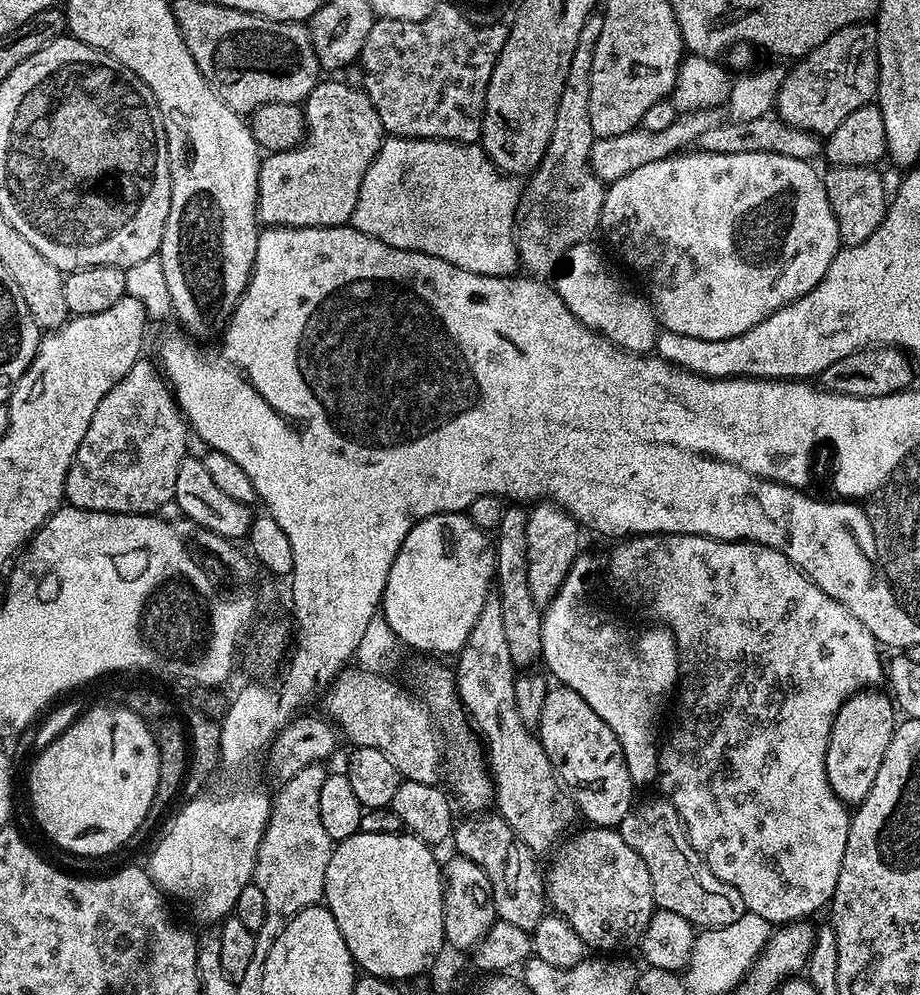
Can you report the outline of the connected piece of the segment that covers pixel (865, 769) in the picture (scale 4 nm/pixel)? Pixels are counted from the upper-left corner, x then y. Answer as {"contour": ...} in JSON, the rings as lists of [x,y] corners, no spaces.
{"contour":[[[880,690],[855,692],[841,706],[834,718],[830,742],[826,746],[826,778],[838,799],[849,806],[858,806],[866,798],[866,794],[870,794],[870,786],[874,786],[874,778],[878,778],[878,766],[882,766],[882,758],[886,758],[886,746],[890,746],[890,738],[898,723],[893,697],[887,691],[876,691]]]}

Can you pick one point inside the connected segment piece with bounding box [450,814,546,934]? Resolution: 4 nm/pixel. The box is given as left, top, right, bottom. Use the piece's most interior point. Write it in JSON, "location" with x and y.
{"location":[519,898]}

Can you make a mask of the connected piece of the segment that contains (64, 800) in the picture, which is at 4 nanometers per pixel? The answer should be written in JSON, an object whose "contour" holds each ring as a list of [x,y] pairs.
{"contour":[[[104,704],[101,708],[92,708],[84,712],[61,736],[56,736],[52,744],[48,744],[36,756],[32,769],[28,772],[28,800],[32,803],[32,812],[40,823],[40,828],[60,848],[73,852],[76,856],[104,856],[115,848],[120,848],[132,835],[137,835],[142,826],[142,818],[150,810],[150,802],[154,802],[154,790],[158,790],[158,746],[153,729],[140,715],[127,706],[115,708],[112,704]]]}

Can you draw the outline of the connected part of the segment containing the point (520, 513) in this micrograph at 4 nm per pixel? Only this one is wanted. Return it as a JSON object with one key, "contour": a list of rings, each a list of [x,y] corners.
{"contour":[[[524,506],[505,507],[502,522],[496,527],[494,547],[496,550],[496,574],[494,592],[502,602],[502,626],[510,658],[517,669],[528,670],[542,657],[542,615],[541,605],[534,602],[530,594],[530,581],[526,575],[526,522],[528,508]]]}

